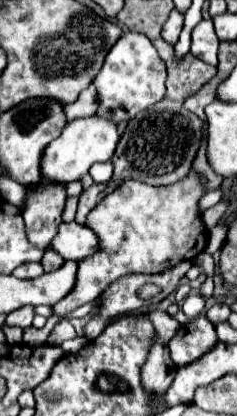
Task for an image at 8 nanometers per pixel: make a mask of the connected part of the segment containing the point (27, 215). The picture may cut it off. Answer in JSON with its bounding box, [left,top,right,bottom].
[23,183,67,249]

